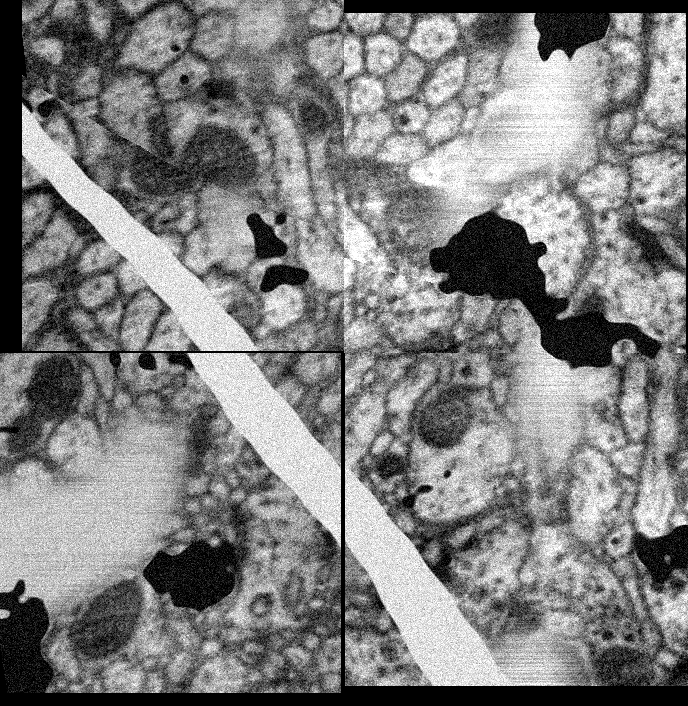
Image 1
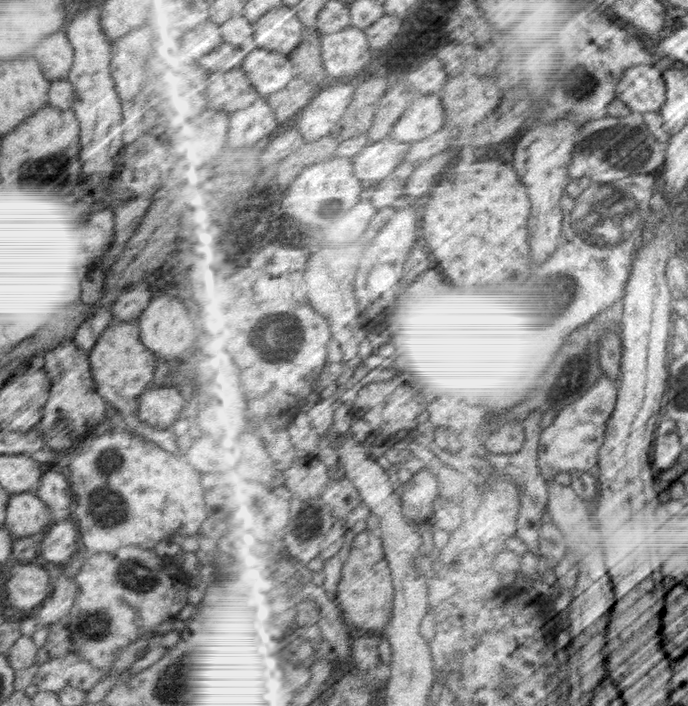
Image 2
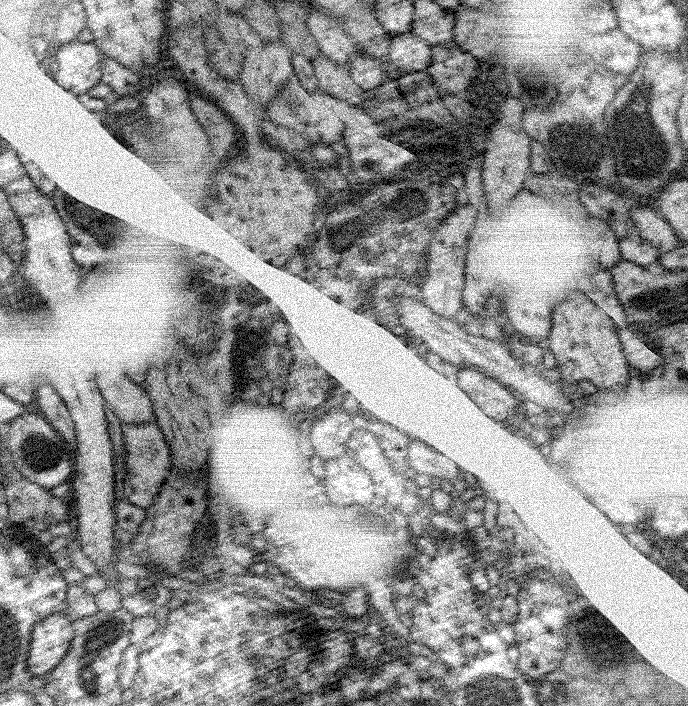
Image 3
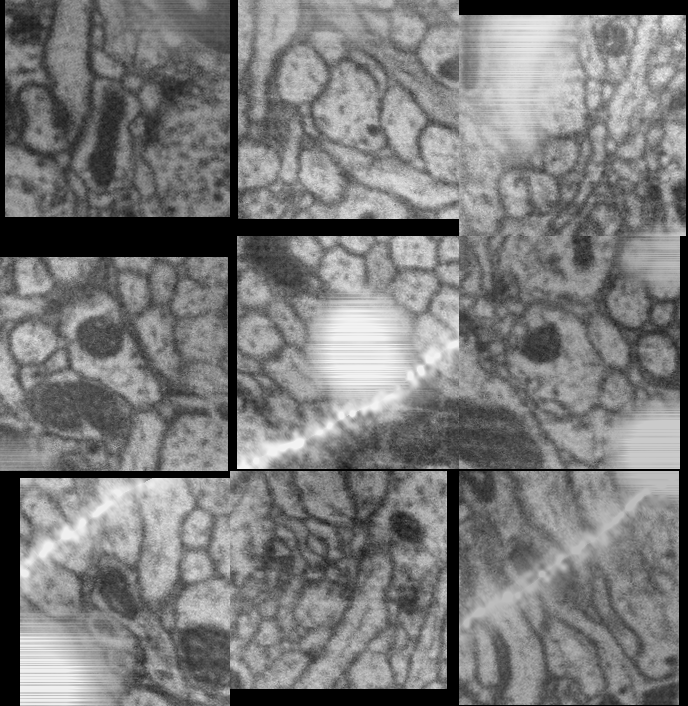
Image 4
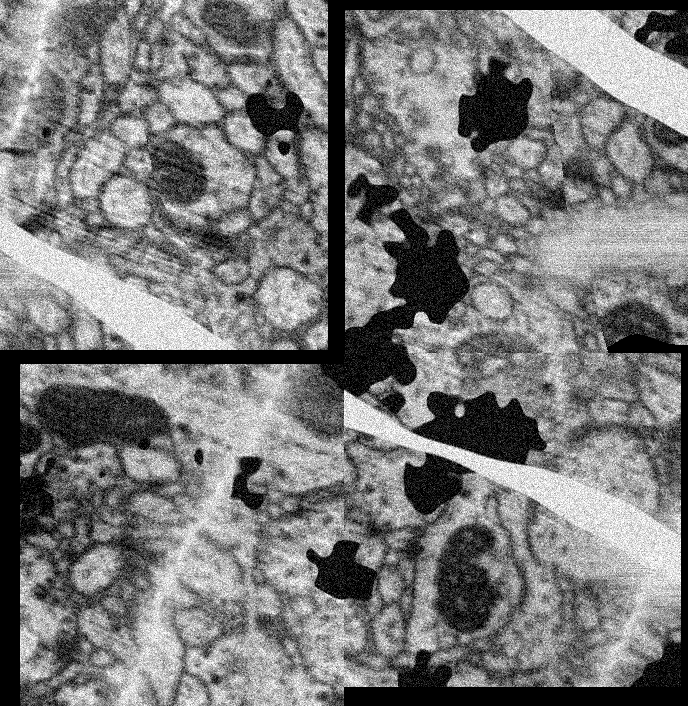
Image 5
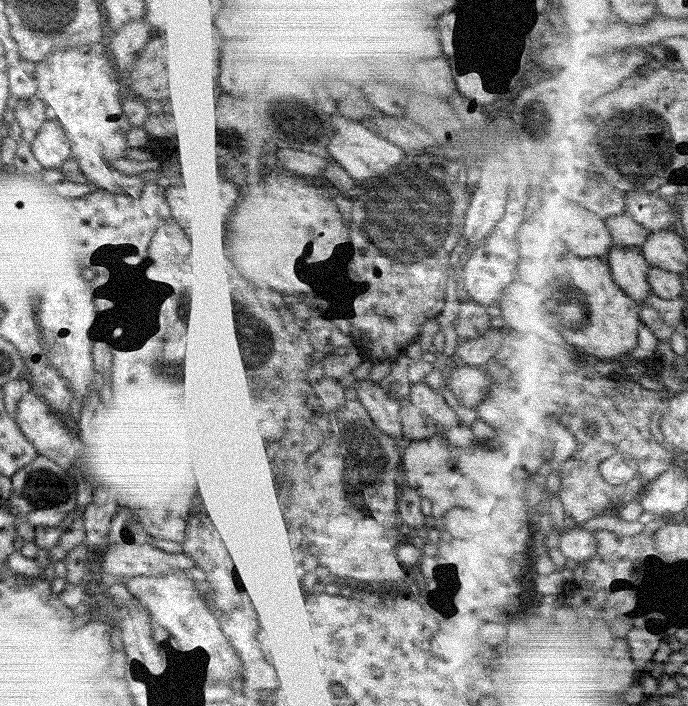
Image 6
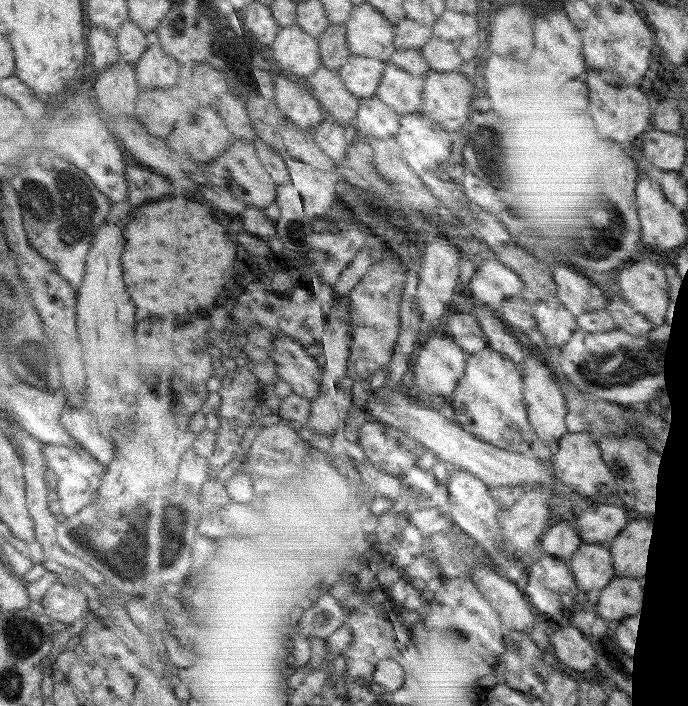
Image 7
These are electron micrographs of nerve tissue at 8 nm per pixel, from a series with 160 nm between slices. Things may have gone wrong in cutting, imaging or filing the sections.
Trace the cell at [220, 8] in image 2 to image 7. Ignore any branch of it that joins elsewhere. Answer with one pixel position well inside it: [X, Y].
[423, 7]

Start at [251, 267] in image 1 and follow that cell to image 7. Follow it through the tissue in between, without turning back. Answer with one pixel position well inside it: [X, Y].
[465, 330]

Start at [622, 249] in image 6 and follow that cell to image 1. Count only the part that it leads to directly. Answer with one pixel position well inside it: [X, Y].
[140, 313]

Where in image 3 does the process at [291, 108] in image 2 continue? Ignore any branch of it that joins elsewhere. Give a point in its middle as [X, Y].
[362, 24]

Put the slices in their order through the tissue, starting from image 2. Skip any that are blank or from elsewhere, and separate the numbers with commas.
2, 4, 7, 3, 1, 6, 5

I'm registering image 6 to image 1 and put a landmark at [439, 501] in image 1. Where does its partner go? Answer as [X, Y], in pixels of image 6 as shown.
[382, 574]

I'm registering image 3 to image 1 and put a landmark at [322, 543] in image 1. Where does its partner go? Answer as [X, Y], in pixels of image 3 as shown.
[399, 563]

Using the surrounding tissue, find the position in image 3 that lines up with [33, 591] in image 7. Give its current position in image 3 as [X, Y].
[106, 587]

